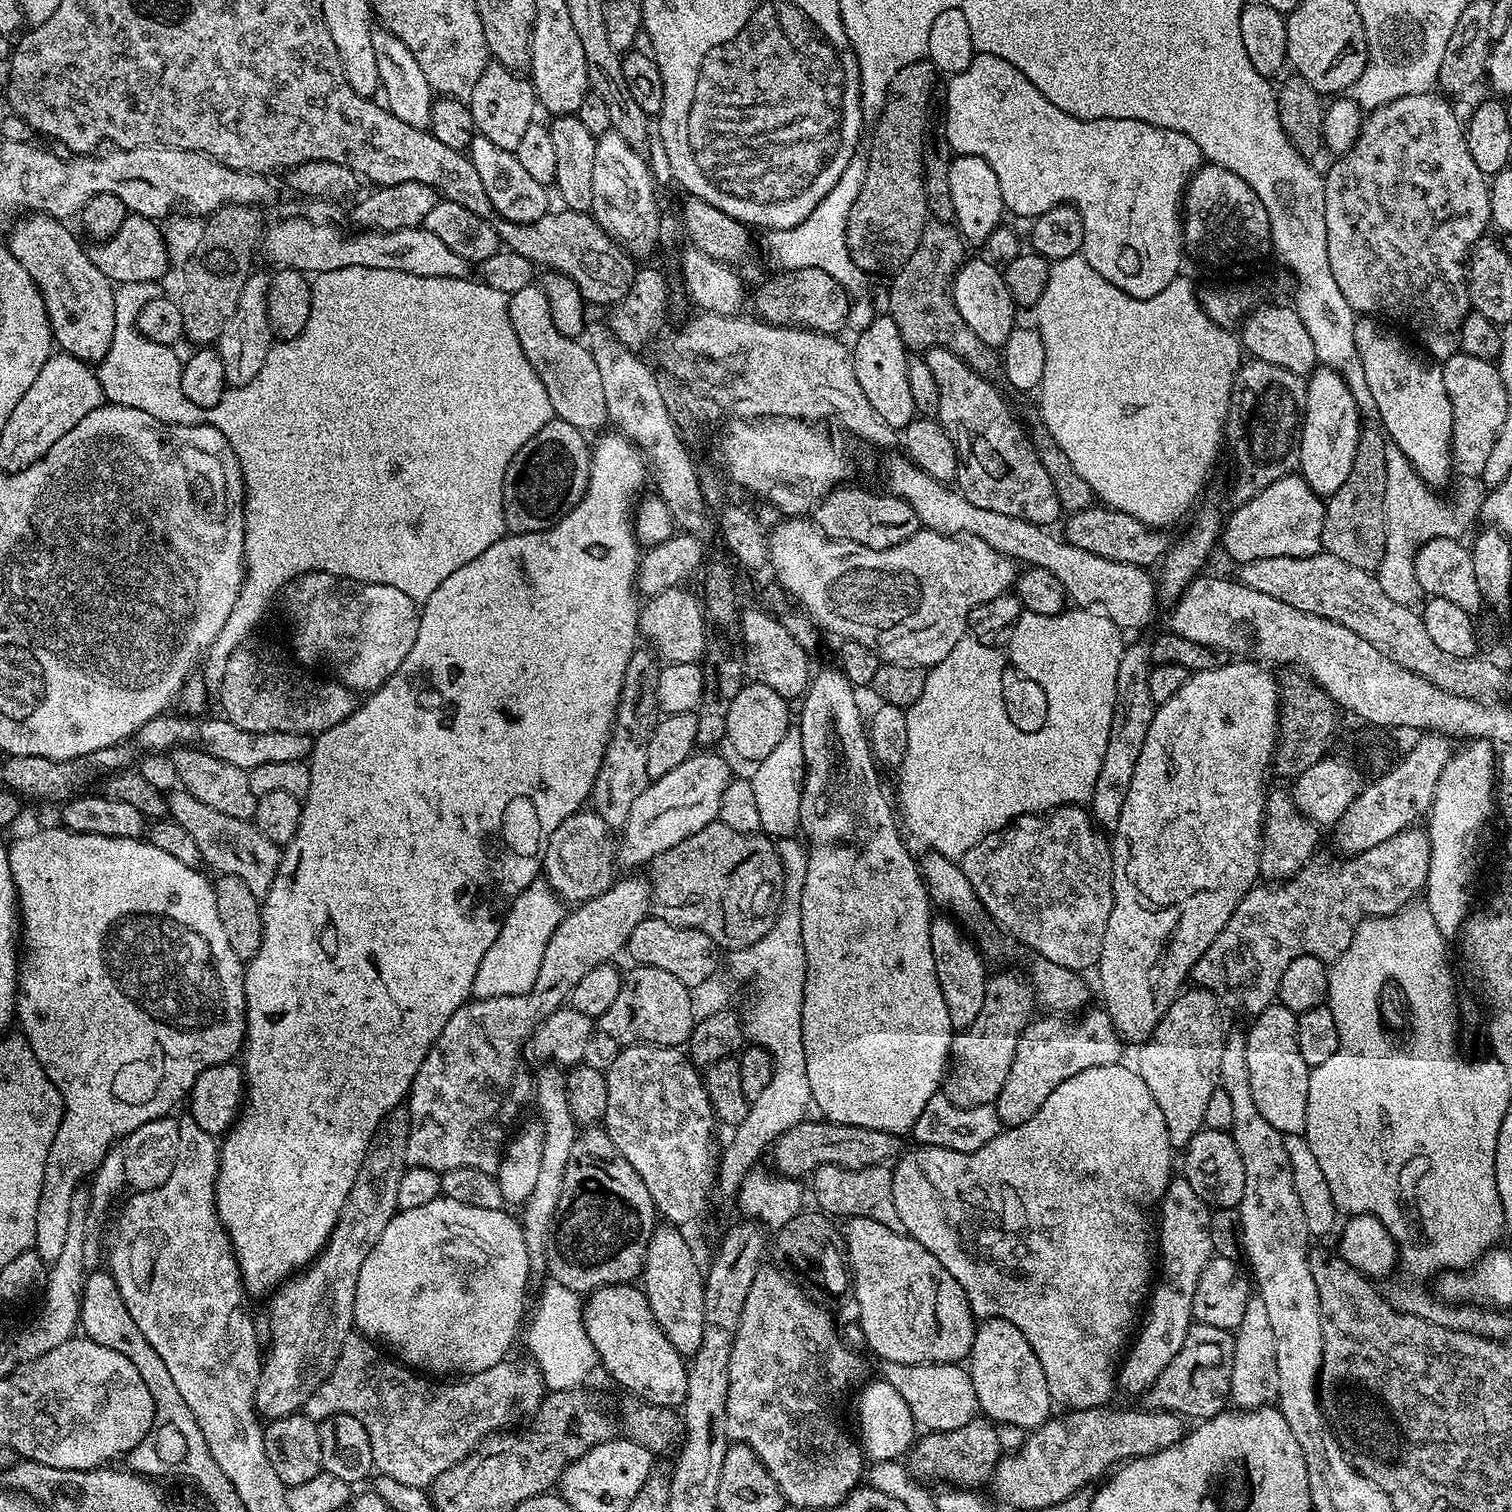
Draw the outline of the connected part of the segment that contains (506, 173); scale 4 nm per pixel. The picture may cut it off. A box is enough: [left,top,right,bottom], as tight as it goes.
[470,134,550,224]

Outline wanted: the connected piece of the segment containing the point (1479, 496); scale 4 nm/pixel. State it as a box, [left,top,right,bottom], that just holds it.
[1375,443,1488,606]

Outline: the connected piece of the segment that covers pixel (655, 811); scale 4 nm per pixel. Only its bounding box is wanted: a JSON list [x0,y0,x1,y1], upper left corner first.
[620,751,734,865]

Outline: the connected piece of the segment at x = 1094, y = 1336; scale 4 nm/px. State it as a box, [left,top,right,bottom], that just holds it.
[890,1062,1174,1412]

